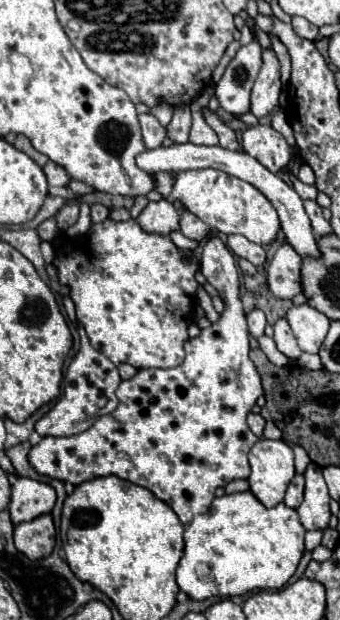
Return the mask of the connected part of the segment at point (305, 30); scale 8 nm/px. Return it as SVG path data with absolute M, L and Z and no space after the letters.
M292 17L292 27L294 27L294 31L296 31L302 39L314 41L314 39L318 37L318 27L312 25L310 21L306 21L304 17Z

